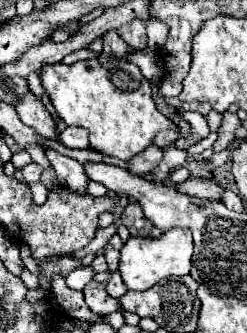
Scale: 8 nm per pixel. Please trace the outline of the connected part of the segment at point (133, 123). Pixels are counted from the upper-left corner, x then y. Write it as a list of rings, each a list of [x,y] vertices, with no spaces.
[[[96,59],[78,61],[74,65],[54,63],[40,69],[40,79],[66,125],[86,127],[90,131],[90,147],[104,155],[130,161],[152,143],[152,137],[160,129],[176,129],[176,125],[156,109],[150,81],[128,61],[118,59],[112,61],[112,65]]]

